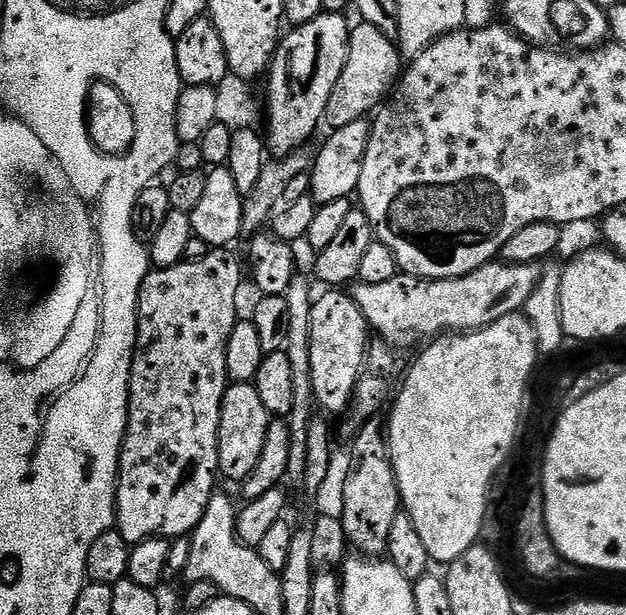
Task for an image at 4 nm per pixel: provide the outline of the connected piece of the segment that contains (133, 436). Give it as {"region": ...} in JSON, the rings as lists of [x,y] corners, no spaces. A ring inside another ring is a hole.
{"region":[[[208,250],[201,260],[185,259],[169,268],[149,271],[140,288],[140,301],[136,307],[136,353],[132,359],[132,373],[128,383],[128,425],[124,431],[124,445],[120,451],[120,474],[116,485],[115,527],[126,538],[129,546],[140,544],[152,536],[161,538],[187,537],[198,526],[210,498],[217,491],[216,480],[220,471],[218,450],[220,449],[220,403],[228,389],[229,378],[226,370],[226,346],[230,334],[238,323],[236,316],[236,295],[240,292],[240,264],[228,250]]]}

